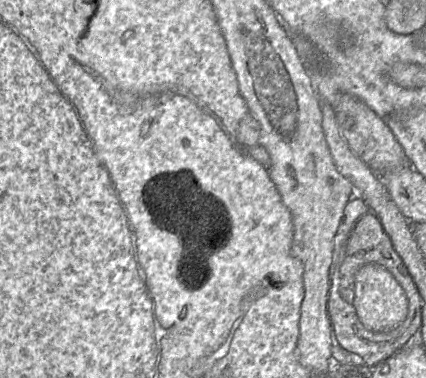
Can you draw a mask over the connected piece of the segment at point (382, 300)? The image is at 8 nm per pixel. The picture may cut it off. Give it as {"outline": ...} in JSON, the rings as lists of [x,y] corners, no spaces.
{"outline":[[[375,263],[362,266],[355,275],[353,306],[363,326],[373,332],[388,332],[401,324],[408,313],[408,301],[403,288],[393,275]]]}

